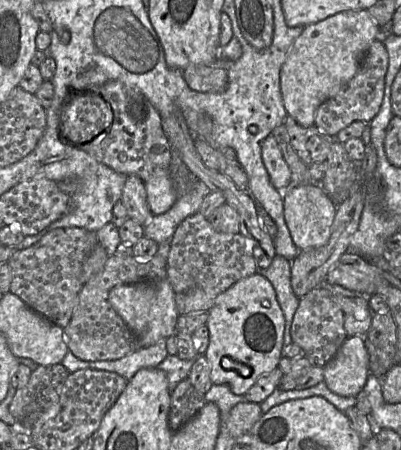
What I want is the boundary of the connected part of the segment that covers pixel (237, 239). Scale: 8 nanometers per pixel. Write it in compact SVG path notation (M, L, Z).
M199 212L185 218L170 240L166 272L180 315L209 311L220 293L238 280L257 273L258 269L247 238L240 233L216 231Z

